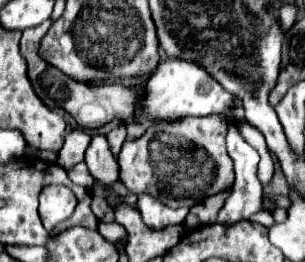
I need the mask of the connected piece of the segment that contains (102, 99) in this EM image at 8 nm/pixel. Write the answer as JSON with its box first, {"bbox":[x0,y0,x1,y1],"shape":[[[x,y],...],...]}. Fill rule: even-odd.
{"bbox":[21,21,137,131],"shape":[[[47,21],[35,29],[25,29],[23,31],[23,39],[21,39],[21,55],[25,57],[27,65],[29,65],[29,79],[33,83],[33,89],[35,93],[41,97],[41,101],[49,107],[49,109],[55,109],[55,107],[61,107],[65,111],[69,111],[75,121],[85,127],[85,129],[97,129],[97,127],[103,127],[105,123],[109,123],[115,115],[117,117],[123,117],[129,121],[129,131],[137,131],[137,125],[133,129],[133,121],[131,121],[131,111],[133,111],[133,105],[135,105],[135,99],[133,99],[133,93],[121,85],[83,85],[83,83],[77,83],[73,79],[69,79],[67,75],[63,75],[59,69],[47,65],[41,57],[39,57],[39,45],[41,45],[41,39],[43,35],[47,33],[49,25],[52,25],[52,21]]]}

